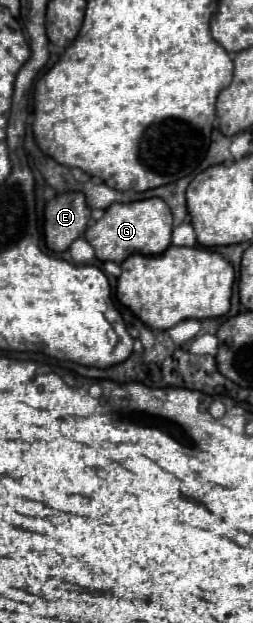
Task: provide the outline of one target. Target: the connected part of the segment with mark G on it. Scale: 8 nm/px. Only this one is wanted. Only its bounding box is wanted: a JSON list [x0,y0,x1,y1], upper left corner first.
[85,198,173,264]

